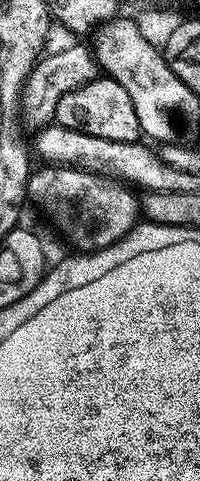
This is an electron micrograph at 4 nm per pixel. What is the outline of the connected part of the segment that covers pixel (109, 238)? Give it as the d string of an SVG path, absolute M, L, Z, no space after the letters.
M44 165L30 173L26 199L49 218L74 251L96 252L121 240L138 223L141 214L138 195L128 185L107 179L85 169Z

